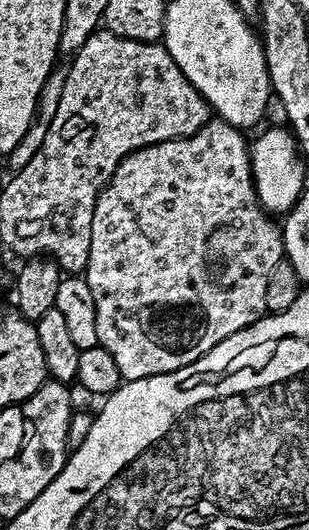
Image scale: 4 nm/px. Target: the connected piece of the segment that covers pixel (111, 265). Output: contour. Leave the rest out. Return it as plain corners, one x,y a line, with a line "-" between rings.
209,119
194,135
147,145
126,155
126,159
118,163
112,178
98,195
94,207
94,223
90,227
90,255
82,276
94,295
94,312
98,314
98,345
110,351
124,381
178,371
206,355
206,351
222,343
222,339
250,327
268,313
266,283
270,283
270,271
274,271
276,264
284,257
284,235
281,226
271,221
273,218
257,197
250,141
244,137
247,136
230,123

